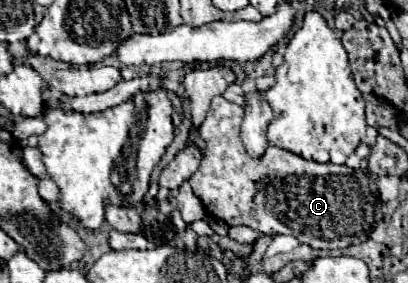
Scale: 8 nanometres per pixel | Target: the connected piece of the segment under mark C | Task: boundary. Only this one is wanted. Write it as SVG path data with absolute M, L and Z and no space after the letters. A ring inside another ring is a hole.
M216 96L212 106L200 124L200 136L206 142L202 152L202 162L198 170L190 178L190 186L194 196L200 198L210 216L222 220L228 226L248 226L262 234L288 234L302 242L302 238L318 238L320 242L302 242L312 248L346 248L352 244L362 244L368 240L370 230L382 220L382 200L378 188L370 176L364 176L362 170L352 170L336 164L318 164L304 158L296 158L296 154L288 150L280 150L270 146L260 158L252 158L242 144L240 137L241 123L244 118L244 107Z

